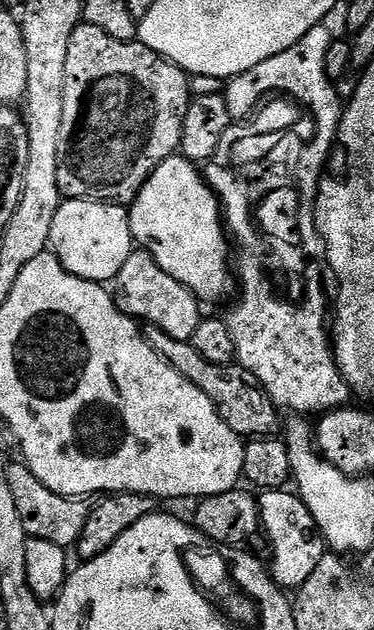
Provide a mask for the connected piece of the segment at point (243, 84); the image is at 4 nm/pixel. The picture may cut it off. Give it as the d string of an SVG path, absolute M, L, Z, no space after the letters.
M319 24L282 54L275 55L266 62L258 62L254 70L246 70L231 77L227 81L225 93L233 121L246 119L248 108L256 104L256 96L260 96L260 92L267 88L288 88L288 92L296 92L300 100L308 100L308 104L312 104L312 112L316 112L316 120L320 120L320 156L325 161L328 158L324 152L330 157L333 155L333 143L335 140L337 143L342 128L342 100L340 104L340 96L336 93L337 85L326 74L326 53L334 39L334 34L331 34L328 27L329 25Z

